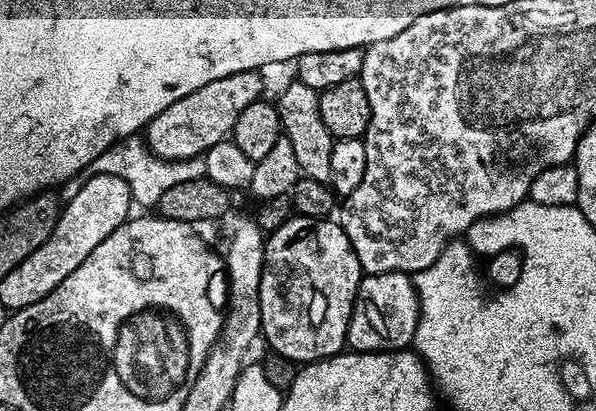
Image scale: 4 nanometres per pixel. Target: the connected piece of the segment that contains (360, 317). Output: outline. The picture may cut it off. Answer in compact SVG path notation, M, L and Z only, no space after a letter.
M369 273L359 282L347 332L348 350L357 353L393 353L415 340L419 322L419 296L415 282L405 273Z

